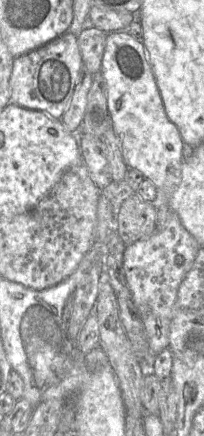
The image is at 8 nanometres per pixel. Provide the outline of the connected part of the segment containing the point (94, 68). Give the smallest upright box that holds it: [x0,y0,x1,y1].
[77,28,108,76]

